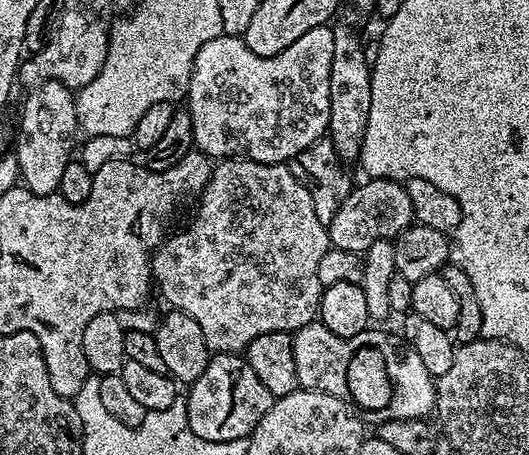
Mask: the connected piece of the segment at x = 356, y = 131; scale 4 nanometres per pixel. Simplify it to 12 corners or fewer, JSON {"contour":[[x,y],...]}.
{"contour":[[337,21],[327,137],[359,159],[370,120],[370,54]]}

